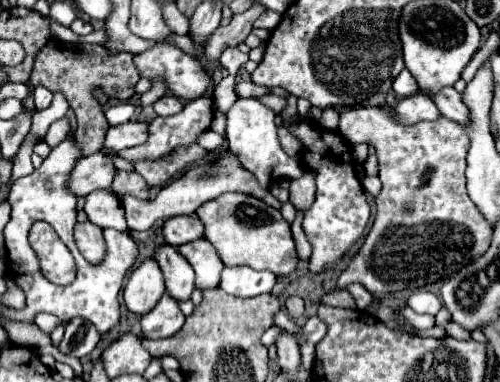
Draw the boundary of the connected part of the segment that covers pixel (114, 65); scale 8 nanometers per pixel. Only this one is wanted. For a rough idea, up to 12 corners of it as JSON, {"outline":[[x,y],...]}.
{"outline":[[51,38],[29,84],[61,92],[77,114],[81,156],[109,128],[93,96],[131,100],[135,54]]}

